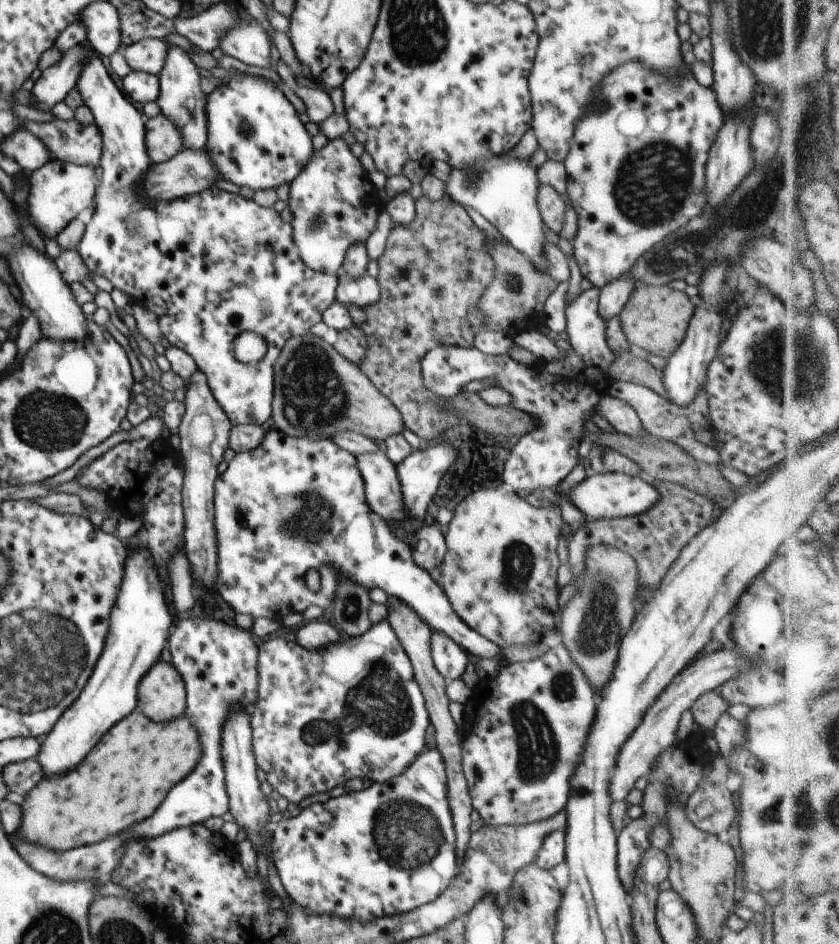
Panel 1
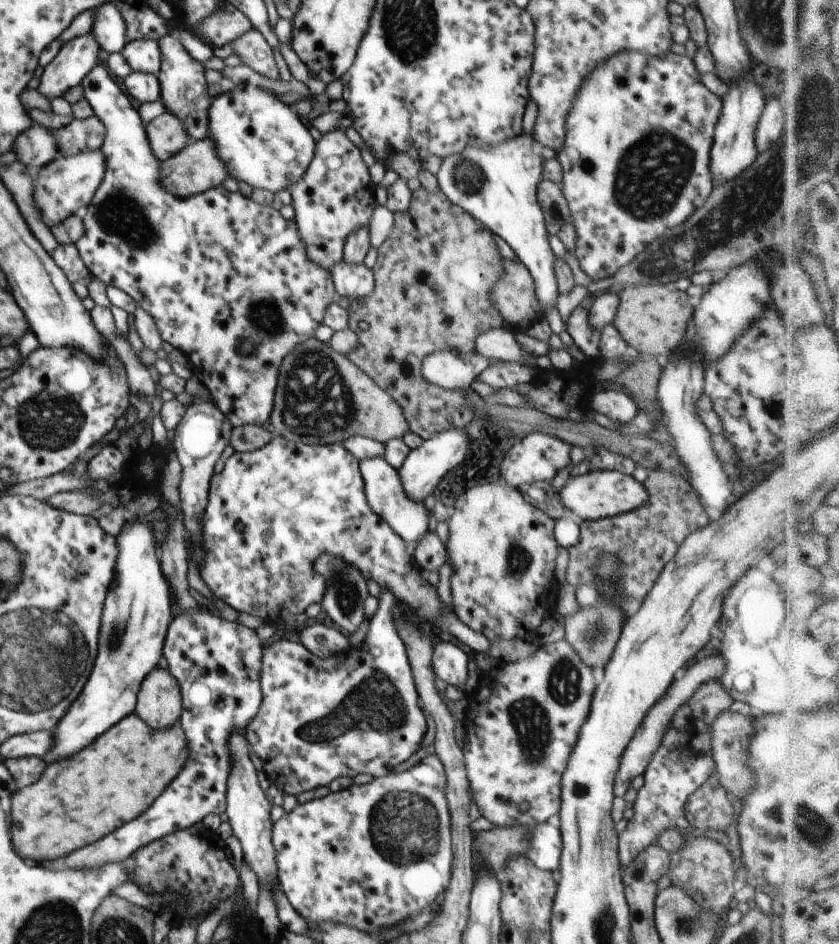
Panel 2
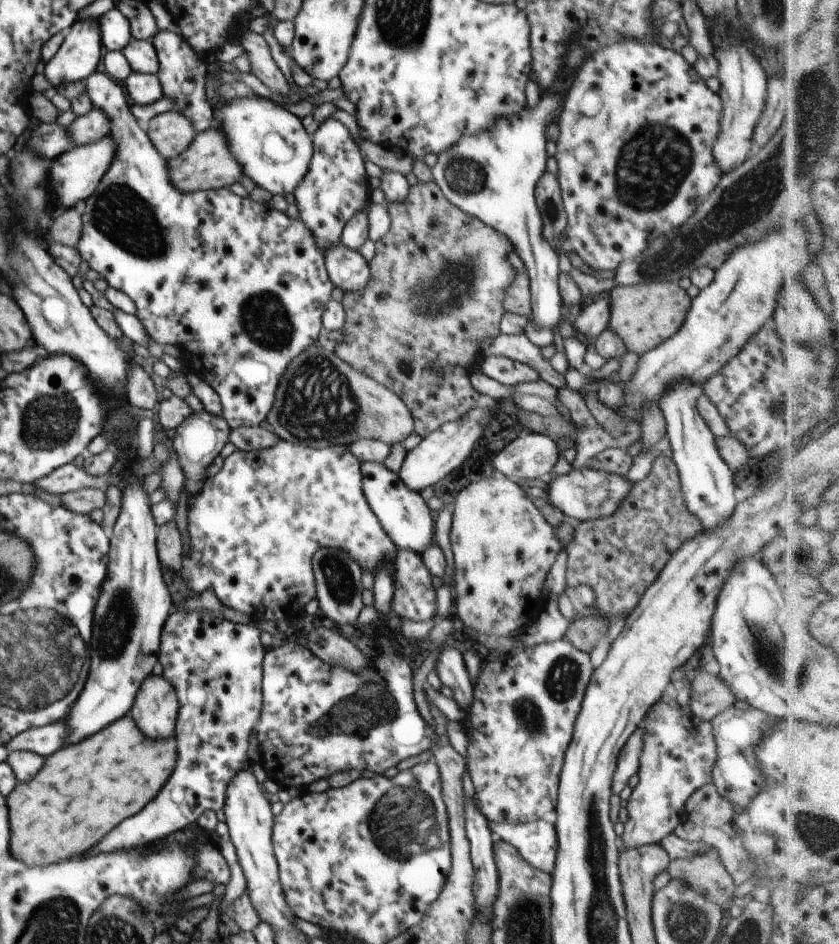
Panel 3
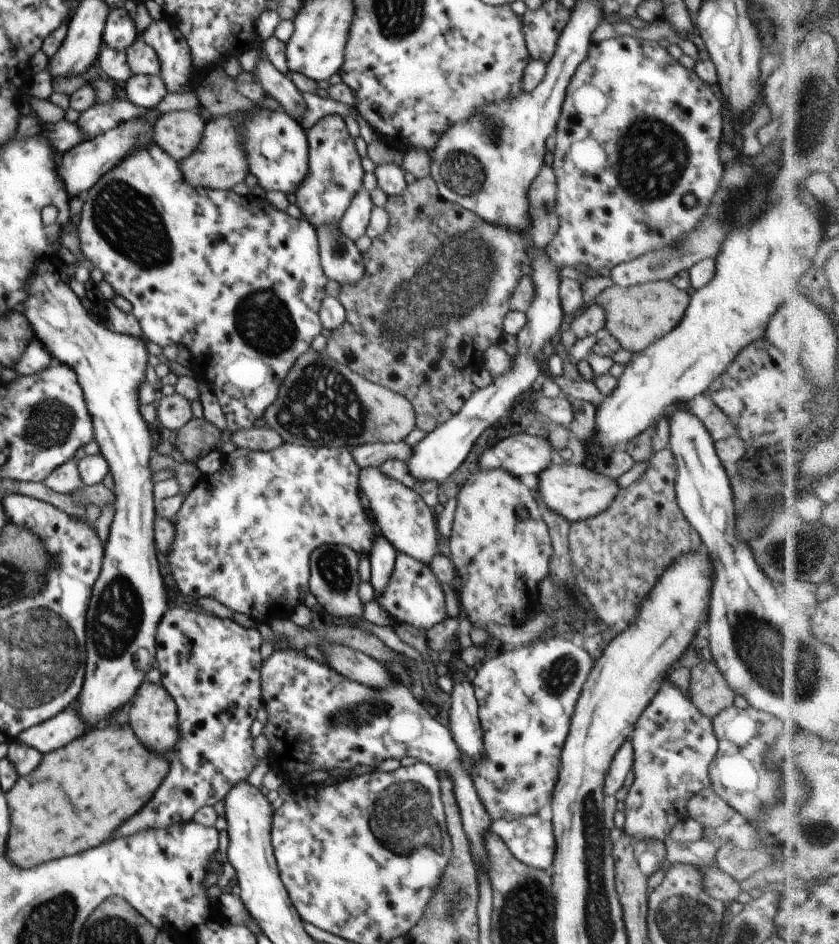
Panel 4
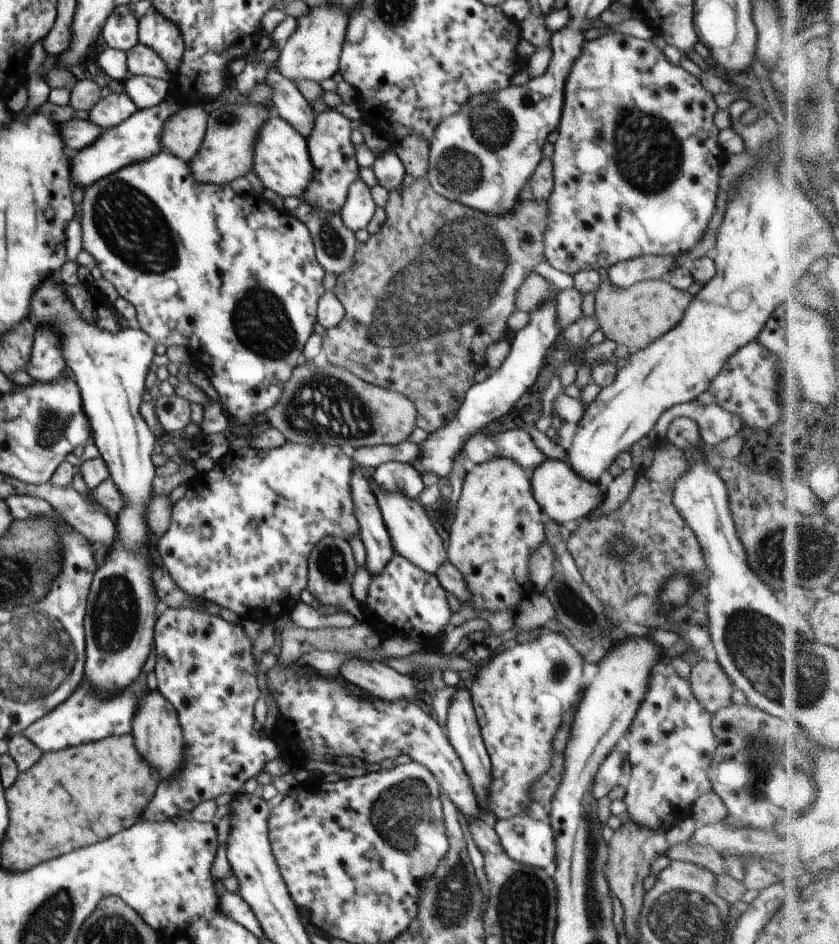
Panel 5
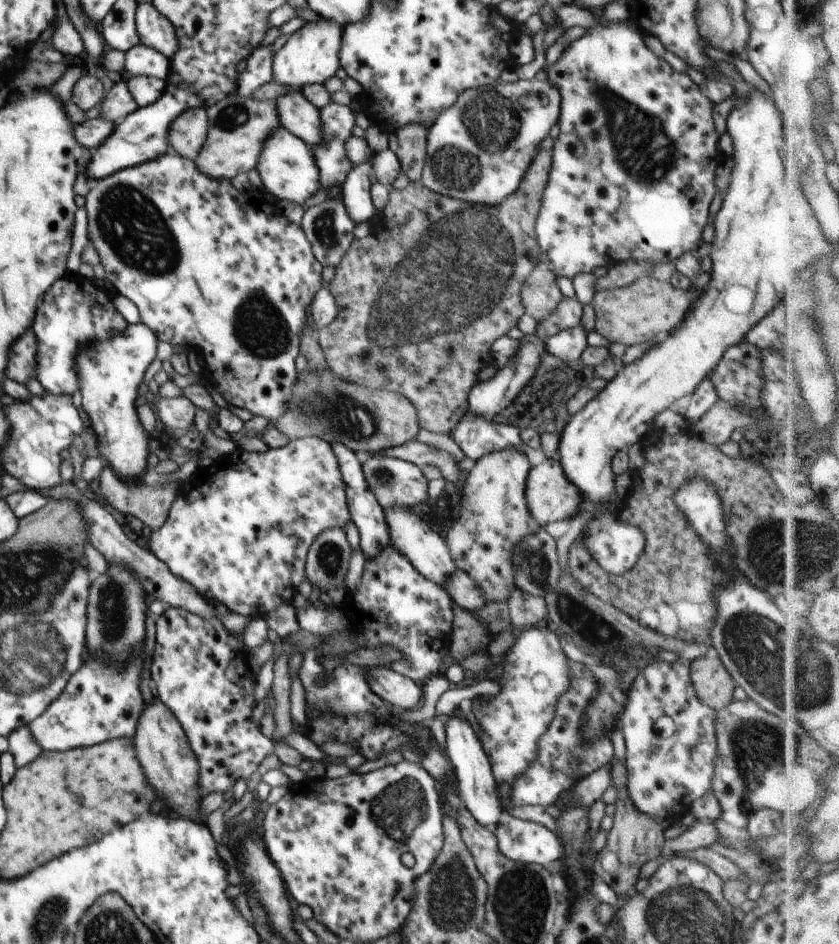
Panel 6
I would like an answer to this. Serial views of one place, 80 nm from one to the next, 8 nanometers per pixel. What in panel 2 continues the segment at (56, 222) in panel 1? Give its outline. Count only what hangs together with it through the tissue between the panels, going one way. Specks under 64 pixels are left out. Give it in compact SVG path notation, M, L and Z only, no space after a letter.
M101 149L69 157L58 152L48 164L41 168L39 179L34 186L34 200L42 218L52 220L58 225L68 217L76 215L76 211L80 208L88 208L96 189L104 178L105 168L105 158Z

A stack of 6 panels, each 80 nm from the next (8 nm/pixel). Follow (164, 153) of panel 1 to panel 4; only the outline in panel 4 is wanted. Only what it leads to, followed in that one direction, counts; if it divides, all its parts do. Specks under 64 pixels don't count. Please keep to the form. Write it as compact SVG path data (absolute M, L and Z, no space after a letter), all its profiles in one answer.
M192 110L162 113L153 124L151 140L173 159L181 161L196 150L205 124Z

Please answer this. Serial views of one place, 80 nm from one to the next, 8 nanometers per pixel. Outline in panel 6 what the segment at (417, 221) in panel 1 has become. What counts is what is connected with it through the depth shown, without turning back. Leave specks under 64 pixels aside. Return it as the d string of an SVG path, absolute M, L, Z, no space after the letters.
M540 149L532 164L528 167L518 190L510 197L505 198L504 202L494 206L474 205L452 197L442 196L424 186L421 180L418 182L410 181L407 186L404 186L404 189L391 188L390 200L382 211L382 216L374 226L372 233L362 240L357 238L354 240L349 251L336 268L335 279L327 286L334 295L339 310L334 322L316 332L317 343L320 345L328 368L334 374L359 385L373 389L396 391L402 394L415 406L420 429L424 428L424 430L430 432L448 435L467 412L468 393L479 382L478 370L492 362L490 353L492 343L496 342L497 338L506 334L511 328L517 326L519 318L525 313L520 293L527 276L537 266L541 265L541 252L535 226L542 204L543 192L549 182L551 162L551 151Z

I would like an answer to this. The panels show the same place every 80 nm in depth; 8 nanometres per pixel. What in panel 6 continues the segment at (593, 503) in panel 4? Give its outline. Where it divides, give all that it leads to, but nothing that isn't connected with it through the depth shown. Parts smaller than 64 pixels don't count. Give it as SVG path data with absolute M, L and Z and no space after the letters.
M546 459L541 464L531 467L527 478L525 495L529 513L544 526L548 522L560 522L572 519L581 510L583 496L580 489L568 480L560 461Z

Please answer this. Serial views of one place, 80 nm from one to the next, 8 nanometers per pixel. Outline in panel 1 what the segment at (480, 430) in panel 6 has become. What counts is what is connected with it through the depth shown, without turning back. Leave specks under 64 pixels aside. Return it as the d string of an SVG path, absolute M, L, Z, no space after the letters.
M591 287L581 292L566 308L565 319L567 340L572 346L570 352L562 351L561 359L557 361L537 360L535 365L522 365L512 359L508 353L501 355L487 355L476 347L459 347L452 345L438 345L424 355L421 360L421 373L424 386L436 396L444 399L456 396L462 391L464 385L474 380L486 380L490 378L508 394L511 394L511 404L514 408L532 415L540 425L523 434L516 445L511 449L510 458L505 463L503 482L513 486L515 492L528 493L536 488L551 488L555 490L557 485L575 469L578 464L578 447L582 441L582 435L586 431L586 420L591 420L595 414L599 414L599 404L602 397L608 394L611 382L614 379L609 375L611 364L617 359L616 354L607 343L607 321L599 313L599 289Z

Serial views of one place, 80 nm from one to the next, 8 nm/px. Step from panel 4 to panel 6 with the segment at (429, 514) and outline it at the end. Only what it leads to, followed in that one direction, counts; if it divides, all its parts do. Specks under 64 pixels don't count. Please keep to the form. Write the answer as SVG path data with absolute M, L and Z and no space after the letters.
M384 507L383 511L389 526L391 546L400 551L420 574L445 588L445 580L457 568L445 540L408 507Z

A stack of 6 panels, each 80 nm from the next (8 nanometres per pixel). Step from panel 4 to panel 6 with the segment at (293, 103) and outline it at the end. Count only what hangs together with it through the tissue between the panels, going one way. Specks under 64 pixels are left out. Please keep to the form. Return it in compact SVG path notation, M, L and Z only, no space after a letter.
M289 91L276 100L279 122L310 148L321 143L321 116L317 106L314 106L301 91Z

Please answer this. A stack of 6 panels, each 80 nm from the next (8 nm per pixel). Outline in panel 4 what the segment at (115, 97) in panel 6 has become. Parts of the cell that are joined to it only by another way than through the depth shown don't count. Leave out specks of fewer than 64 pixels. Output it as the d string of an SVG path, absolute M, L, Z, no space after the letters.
M120 95L108 105L92 105L81 113L75 122L86 139L97 137L112 130L116 125L126 121L140 119L146 110L133 105L126 97Z

